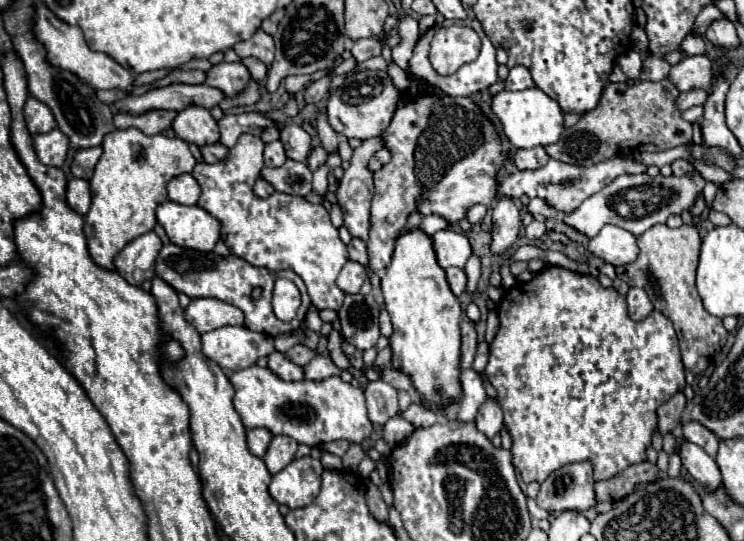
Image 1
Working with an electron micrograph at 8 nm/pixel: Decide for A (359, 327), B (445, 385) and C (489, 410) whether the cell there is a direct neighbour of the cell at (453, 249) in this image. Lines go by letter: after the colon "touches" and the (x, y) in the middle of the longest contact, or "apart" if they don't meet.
A: apart
B: touches (435, 255)
C: apart

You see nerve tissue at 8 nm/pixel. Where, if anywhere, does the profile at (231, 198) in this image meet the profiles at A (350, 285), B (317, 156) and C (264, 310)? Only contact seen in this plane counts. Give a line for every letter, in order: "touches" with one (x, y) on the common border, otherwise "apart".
A: touches (338, 276)
B: apart
C: touches (277, 271)

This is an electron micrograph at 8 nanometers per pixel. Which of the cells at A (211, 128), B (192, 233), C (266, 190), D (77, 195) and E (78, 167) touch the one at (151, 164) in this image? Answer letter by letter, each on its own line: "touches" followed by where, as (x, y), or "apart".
A: touches (183, 139)
B: touches (156, 210)
C: apart
D: touches (91, 198)
E: touches (96, 162)

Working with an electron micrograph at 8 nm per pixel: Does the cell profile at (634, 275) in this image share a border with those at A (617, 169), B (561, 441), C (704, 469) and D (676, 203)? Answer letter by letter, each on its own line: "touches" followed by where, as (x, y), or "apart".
A: apart
B: touches (675, 334)
C: apart
D: touches (651, 227)

